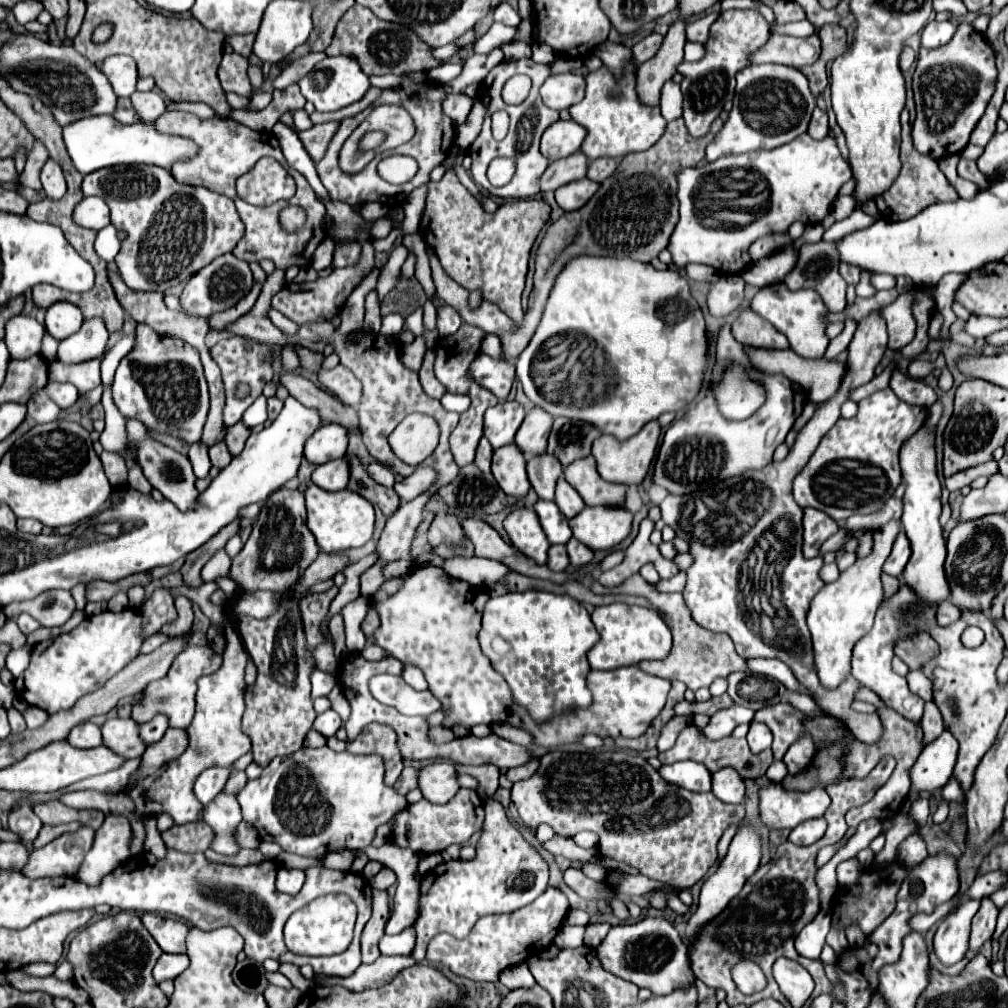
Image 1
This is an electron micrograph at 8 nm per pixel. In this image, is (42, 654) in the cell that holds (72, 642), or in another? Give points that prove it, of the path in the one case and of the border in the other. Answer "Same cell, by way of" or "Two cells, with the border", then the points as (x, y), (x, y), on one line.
Same cell, by way of (64, 661)

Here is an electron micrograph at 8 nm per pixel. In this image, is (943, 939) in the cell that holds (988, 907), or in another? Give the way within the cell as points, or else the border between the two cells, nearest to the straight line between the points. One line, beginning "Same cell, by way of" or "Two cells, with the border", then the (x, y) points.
Two cells, with the border (966, 957), (966, 954), (969, 950), (971, 923), (974, 919), (974, 916), (976, 915), (976, 912), (978, 912), (978, 910), (980, 909), (981, 900)

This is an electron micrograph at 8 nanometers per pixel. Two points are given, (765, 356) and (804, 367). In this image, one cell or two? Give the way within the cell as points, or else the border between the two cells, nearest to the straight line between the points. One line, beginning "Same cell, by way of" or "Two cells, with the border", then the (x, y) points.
Same cell, by way of (785, 362)

